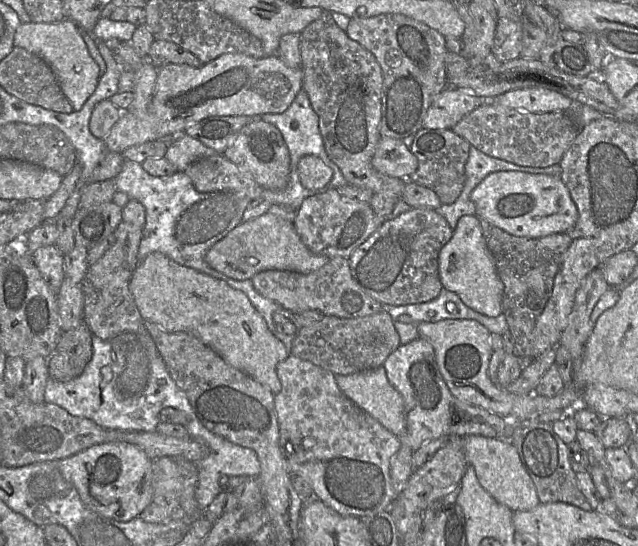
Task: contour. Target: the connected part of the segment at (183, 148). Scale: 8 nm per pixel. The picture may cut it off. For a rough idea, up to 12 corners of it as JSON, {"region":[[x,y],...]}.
{"region":[[183,133],[167,145],[165,158],[184,172],[213,149]]}

